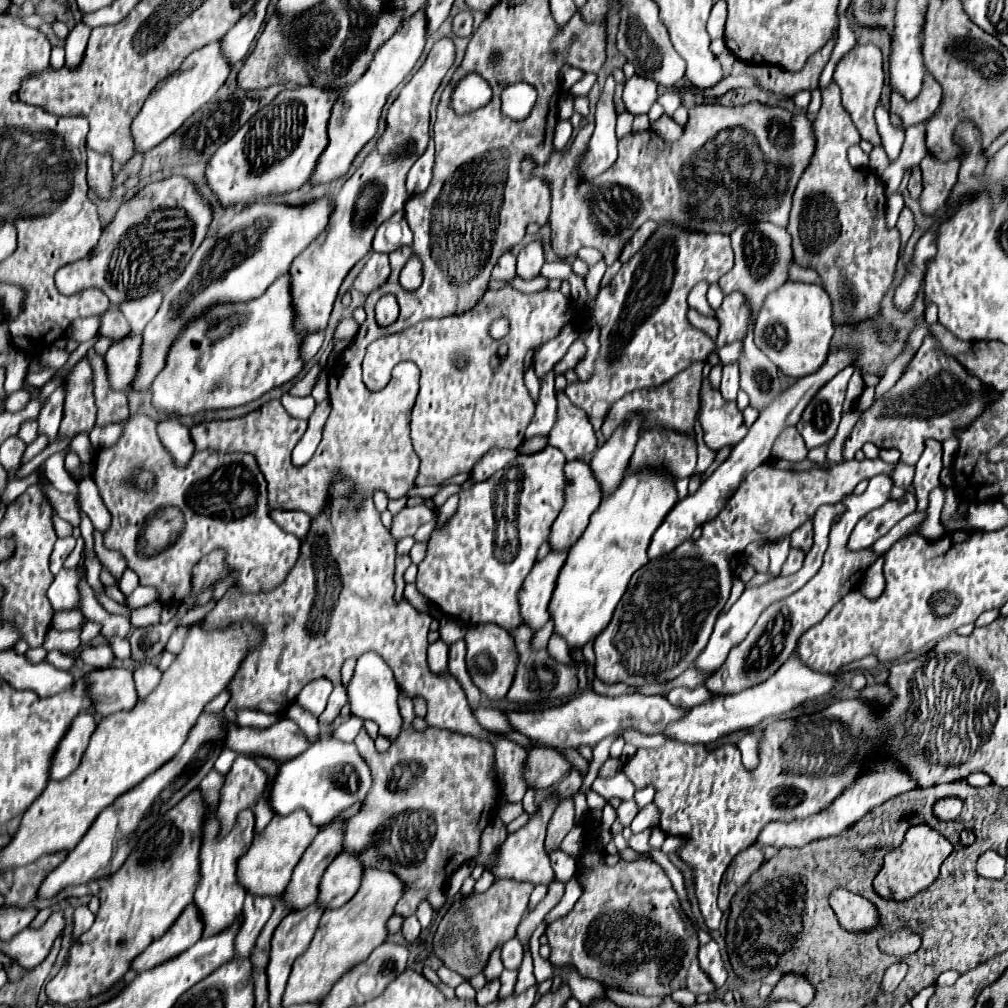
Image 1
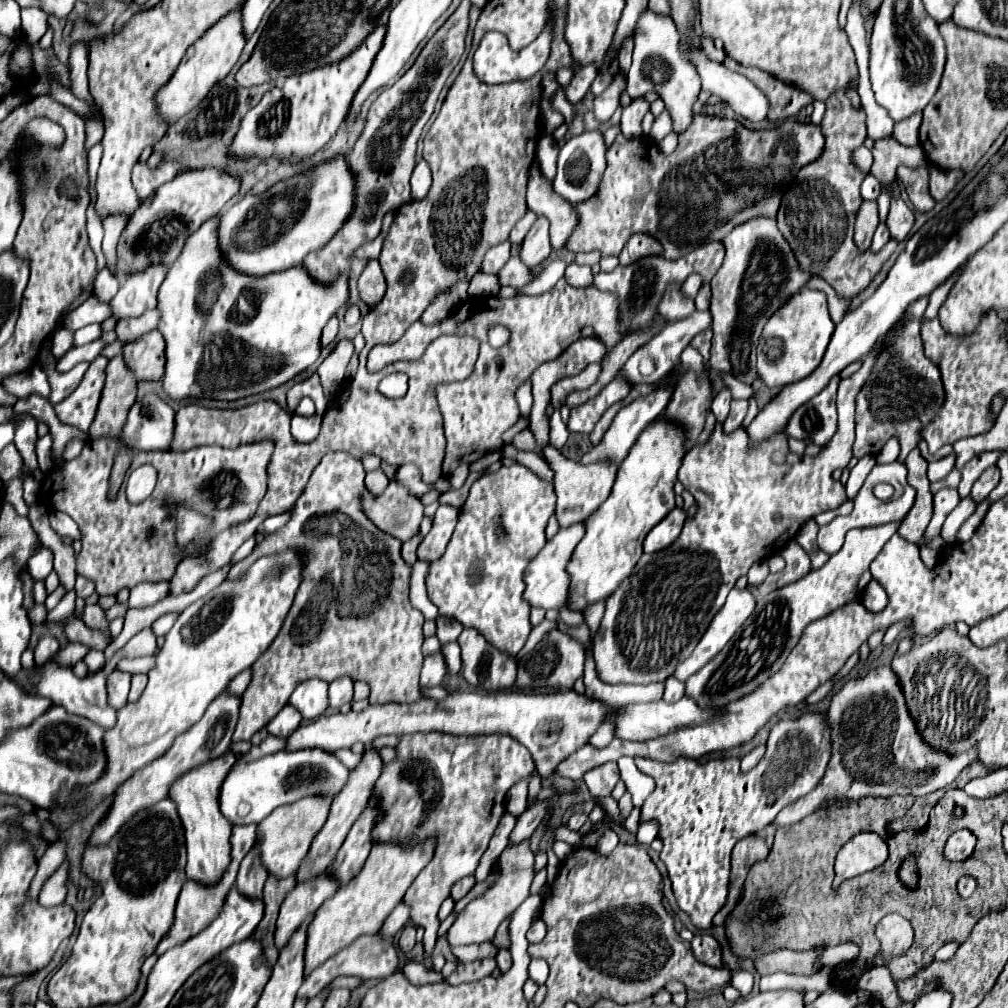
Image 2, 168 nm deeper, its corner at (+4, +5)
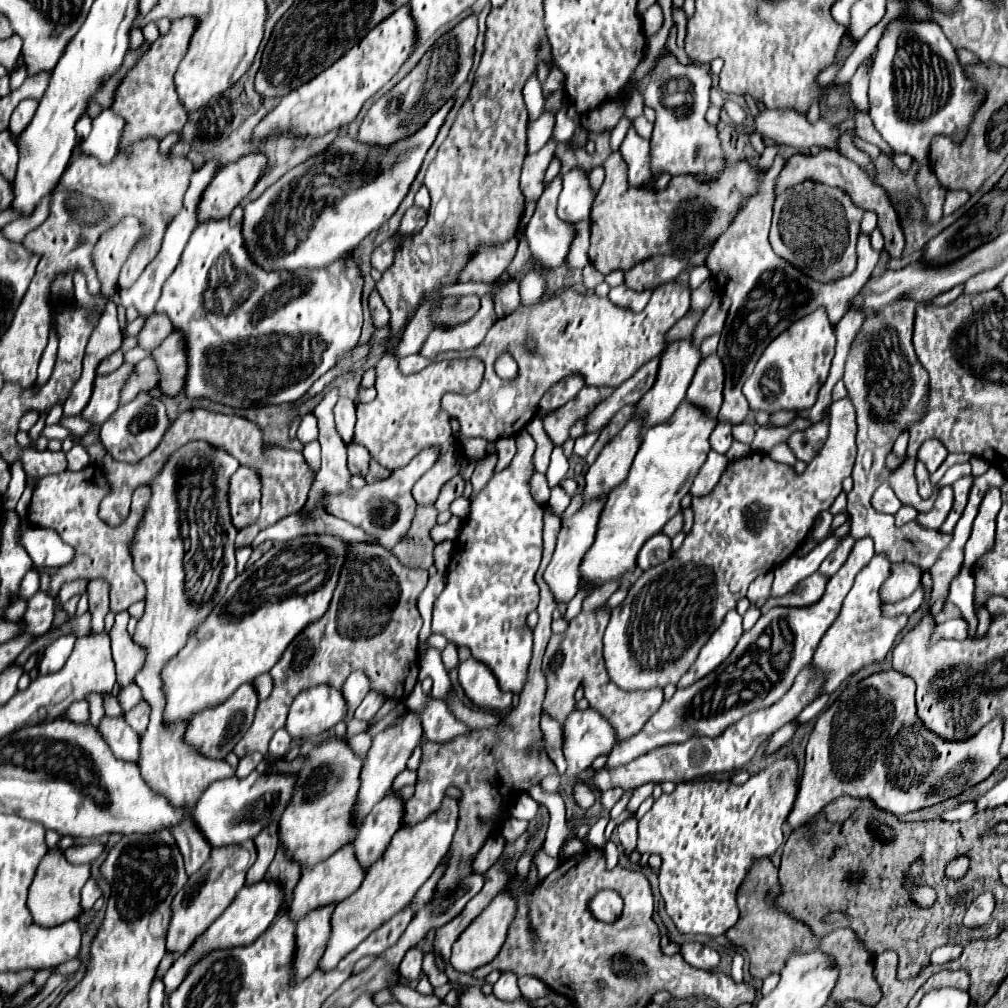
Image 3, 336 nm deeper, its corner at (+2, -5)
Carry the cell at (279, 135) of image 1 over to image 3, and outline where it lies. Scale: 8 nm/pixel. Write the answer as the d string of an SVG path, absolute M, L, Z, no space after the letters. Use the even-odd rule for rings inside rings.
M409 4L397 8L389 18L381 20L373 30L365 34L365 38L347 50L329 70L317 74L317 78L309 80L305 86L299 86L291 94L287 94L281 104L267 114L259 126L255 128L255 138L265 138L275 132L291 130L297 136L319 138L331 132L333 128L349 124L361 110L367 98L371 98L379 88L383 88L403 66L403 62L417 48L417 28L409 14Z

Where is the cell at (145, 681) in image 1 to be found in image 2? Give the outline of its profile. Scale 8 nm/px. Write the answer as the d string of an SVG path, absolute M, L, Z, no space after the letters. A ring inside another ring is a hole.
M133 674L131 690L129 690L129 702L135 702L141 696L141 692L145 690L145 686L147 686L147 676L145 674Z

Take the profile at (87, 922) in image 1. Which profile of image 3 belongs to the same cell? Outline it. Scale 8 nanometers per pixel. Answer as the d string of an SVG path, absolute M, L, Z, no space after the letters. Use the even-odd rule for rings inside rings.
M90 878L81 890L80 906L83 910L89 910L93 907L96 900L102 896L102 891L96 883L96 880Z

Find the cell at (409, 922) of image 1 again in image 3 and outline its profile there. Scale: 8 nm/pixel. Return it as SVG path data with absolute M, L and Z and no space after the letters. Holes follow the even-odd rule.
M411 948L399 966L401 978L405 978L407 982L417 982L423 974L421 964L423 964L423 952L419 948Z

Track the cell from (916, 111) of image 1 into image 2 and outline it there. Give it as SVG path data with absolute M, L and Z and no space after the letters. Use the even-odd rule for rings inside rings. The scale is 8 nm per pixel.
M915 112L915 116L909 116L907 120L895 122L893 136L901 144L917 144L919 142L919 124L921 124L921 112Z

